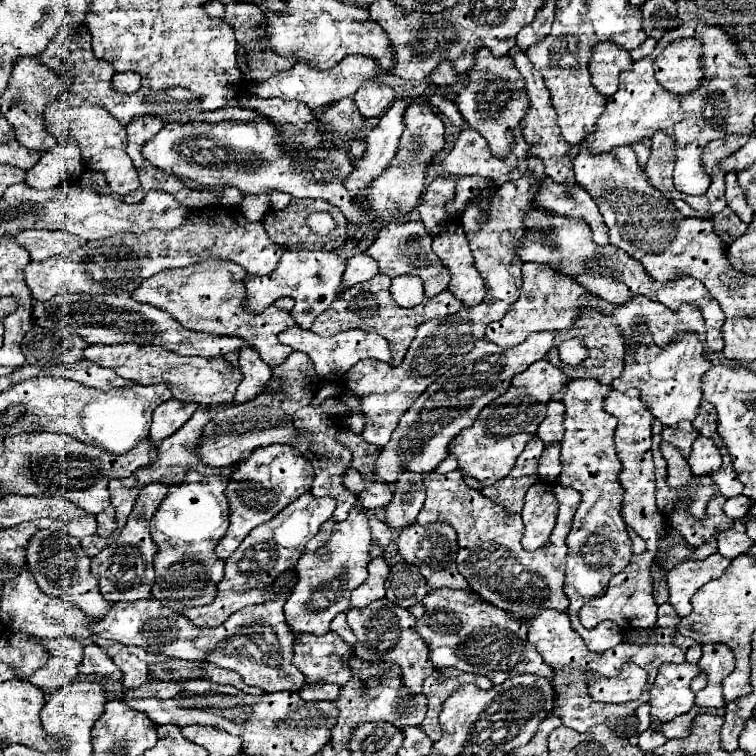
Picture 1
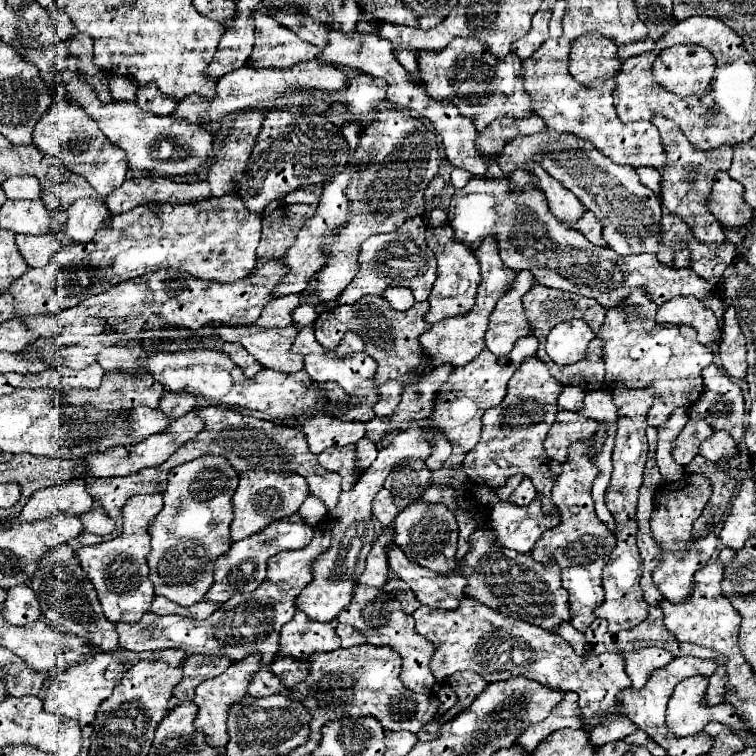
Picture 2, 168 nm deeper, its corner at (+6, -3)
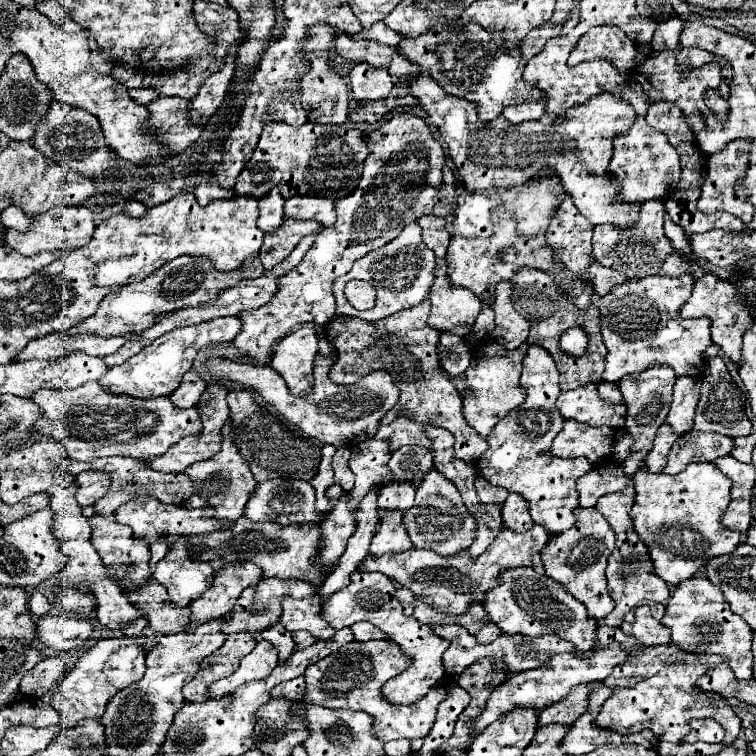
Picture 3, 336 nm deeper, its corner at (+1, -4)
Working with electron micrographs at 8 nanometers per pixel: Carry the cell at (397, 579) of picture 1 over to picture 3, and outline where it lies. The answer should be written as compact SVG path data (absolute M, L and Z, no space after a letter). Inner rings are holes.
M407 588L397 590L397 598L399 598L399 602L403 604L403 612L405 612L407 616L411 616L411 614L413 614L413 594L411 594L411 590L407 590Z

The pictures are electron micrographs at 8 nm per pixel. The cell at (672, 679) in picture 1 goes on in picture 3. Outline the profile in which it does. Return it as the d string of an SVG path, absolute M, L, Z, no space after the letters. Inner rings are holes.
M671 664L671 666L665 666L661 672L657 672L655 676L641 680L633 688L615 688L615 694L607 698L607 702L603 704L603 710L595 718L595 724L615 730L619 734L629 734L635 730L649 728L659 740L683 744L685 736L691 732L691 726L689 726L691 720L711 718L725 728L723 746L731 744L741 730L741 722L737 714L725 702L721 702L721 696L715 698L715 706L707 706L707 702L701 704L699 698L695 698L695 682L709 670L711 670L711 664Z

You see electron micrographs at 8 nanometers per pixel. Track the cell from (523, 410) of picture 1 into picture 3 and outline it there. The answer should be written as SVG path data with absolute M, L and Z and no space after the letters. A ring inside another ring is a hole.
M529 346L523 360L521 376L521 388L525 390L527 398L521 406L511 410L493 426L491 434L487 436L489 448L477 462L483 478L493 486L523 494L525 500L531 504L533 520L537 524L543 524L551 534L559 534L575 526L575 508L579 506L579 494L575 484L583 474L591 472L593 468L587 458L569 462L551 454L551 442L555 434L563 430L565 422L555 404L561 392L557 376L559 370L551 354L547 354L539 346Z

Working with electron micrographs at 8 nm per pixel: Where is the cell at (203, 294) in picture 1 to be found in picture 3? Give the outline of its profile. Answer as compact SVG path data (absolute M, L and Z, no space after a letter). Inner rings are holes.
M303 326L277 342L271 366L285 378L295 396L303 396L311 390L315 356L317 336L313 328Z

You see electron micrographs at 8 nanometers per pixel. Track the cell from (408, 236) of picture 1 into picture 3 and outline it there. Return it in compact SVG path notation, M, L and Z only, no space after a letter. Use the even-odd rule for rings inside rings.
M413 222L411 226L407 226L407 230L403 230L397 238L387 242L379 250L373 250L371 254L365 254L363 258L355 260L353 268L335 280L333 290L335 290L335 300L337 300L337 314L339 316L357 316L357 318L371 320L371 322L387 318L393 312L399 312L407 306L415 306L415 304L427 300L427 294L435 280L435 272L437 272L435 252L425 246L425 242L421 240L421 226L417 222ZM353 278L365 280L375 288L377 300L371 310L359 312L345 300L345 294L343 294L345 284Z

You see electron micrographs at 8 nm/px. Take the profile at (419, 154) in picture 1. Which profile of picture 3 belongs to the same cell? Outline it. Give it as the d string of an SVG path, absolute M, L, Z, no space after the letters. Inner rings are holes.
M401 112L401 114L393 114L391 118L383 120L381 126L369 134L367 148L369 148L369 156L363 162L363 174L361 174L357 188L347 198L341 198L335 202L335 210L337 210L335 224L325 228L315 238L311 250L303 256L303 260L291 272L281 276L279 292L273 296L273 300L269 304L257 308L257 310L249 310L249 312L239 314L243 318L243 330L235 336L233 346L237 350L241 350L251 360L253 366L267 366L271 360L273 344L279 338L287 336L297 324L305 324L305 322L325 324L327 320L331 320L335 316L333 282L339 276L347 274L351 270L351 264L357 258L391 242L395 236L401 234L401 230L407 224L417 222L421 216L433 212L431 200L441 186L441 168L445 164L445 152L443 152L443 146L439 144L439 140L431 134L429 126L419 116L409 114L409 112Z

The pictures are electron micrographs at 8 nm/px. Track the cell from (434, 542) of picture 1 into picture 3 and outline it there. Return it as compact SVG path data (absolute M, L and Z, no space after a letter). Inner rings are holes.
M435 468L419 484L415 504L403 516L403 524L409 532L413 548L427 548L439 556L453 556L453 554L469 548L477 536L477 522L467 512L457 488Z

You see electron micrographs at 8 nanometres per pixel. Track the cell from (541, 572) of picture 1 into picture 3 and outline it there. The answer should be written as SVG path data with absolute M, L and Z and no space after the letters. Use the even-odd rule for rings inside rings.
M531 566L503 570L499 574L499 586L487 590L483 608L505 634L557 634L559 638L573 642L579 652L587 652L595 644L597 622L587 616L585 606L575 600L559 582L547 578L545 574L537 574Z

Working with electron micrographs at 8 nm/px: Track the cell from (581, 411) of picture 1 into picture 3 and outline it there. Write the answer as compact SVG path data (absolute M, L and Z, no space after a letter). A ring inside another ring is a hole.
M577 508L575 510L577 522L571 530L553 534L551 540L541 550L541 560L545 566L545 574L567 588L579 602L585 604L589 618L601 622L613 610L613 598L609 596L607 582L605 582L605 566L607 558L615 548L615 534L595 508Z

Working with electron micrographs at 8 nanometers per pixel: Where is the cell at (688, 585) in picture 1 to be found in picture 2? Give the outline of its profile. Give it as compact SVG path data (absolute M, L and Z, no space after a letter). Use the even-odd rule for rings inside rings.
M686 473L682 479L672 481L670 485L660 483L660 487L654 493L650 531L654 541L662 549L662 559L654 569L652 577L654 577L654 585L672 603L680 603L680 601L686 601L686 597L690 597L690 591L694 589L694 583L692 583L694 573L712 559L718 547L718 537L714 533L708 533L706 537L698 537L690 541L692 523L702 515L702 509L706 507L710 495L712 495L712 481L696 473Z

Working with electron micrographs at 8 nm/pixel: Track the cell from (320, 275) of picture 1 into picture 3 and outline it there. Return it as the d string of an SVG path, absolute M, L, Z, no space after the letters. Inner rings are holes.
M179 256L171 260L167 266L155 270L145 280L121 286L117 292L107 294L97 312L93 316L87 316L77 326L67 330L69 336L77 334L91 334L99 338L111 338L111 336L127 336L137 334L141 336L147 328L151 328L159 316L171 314L175 310L183 310L189 306L199 306L213 302L223 290L229 286L235 286L243 280L243 274L237 270L235 274L219 274L207 258L191 258L191 256Z

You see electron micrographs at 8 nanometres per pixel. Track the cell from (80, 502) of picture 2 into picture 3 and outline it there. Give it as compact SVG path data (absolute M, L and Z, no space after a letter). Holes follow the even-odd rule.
M87 472L76 478L76 500L82 507L93 505L105 496L110 487L110 478L105 474Z

